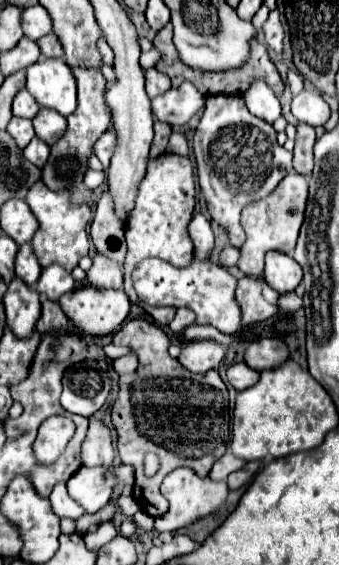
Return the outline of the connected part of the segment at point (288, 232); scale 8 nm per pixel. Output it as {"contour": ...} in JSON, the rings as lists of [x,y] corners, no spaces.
{"contour":[[[290,172],[272,194],[266,198],[248,204],[242,210],[242,226],[246,230],[246,242],[240,248],[240,260],[238,268],[246,276],[262,276],[264,272],[264,254],[270,250],[278,250],[284,254],[292,254],[300,226],[304,222],[304,210],[306,210],[306,198],[308,198],[308,178],[298,172]]]}

